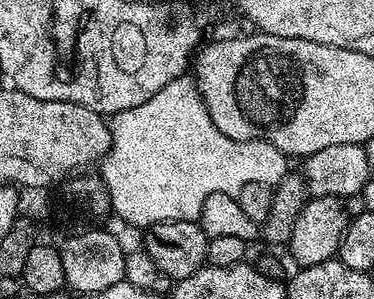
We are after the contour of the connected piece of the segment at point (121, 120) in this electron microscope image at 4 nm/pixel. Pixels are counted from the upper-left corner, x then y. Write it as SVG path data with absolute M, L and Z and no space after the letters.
M187 74L157 90L149 102L114 113L109 123L111 148L101 161L101 179L111 198L110 211L116 212L125 223L136 224L139 230L170 220L198 221L209 194L235 196L241 186L247 186L249 182L265 182L274 186L289 171L289 157L277 150L277 146L264 140L234 140L221 134L221 130L213 124L213 118L209 118L194 79Z

